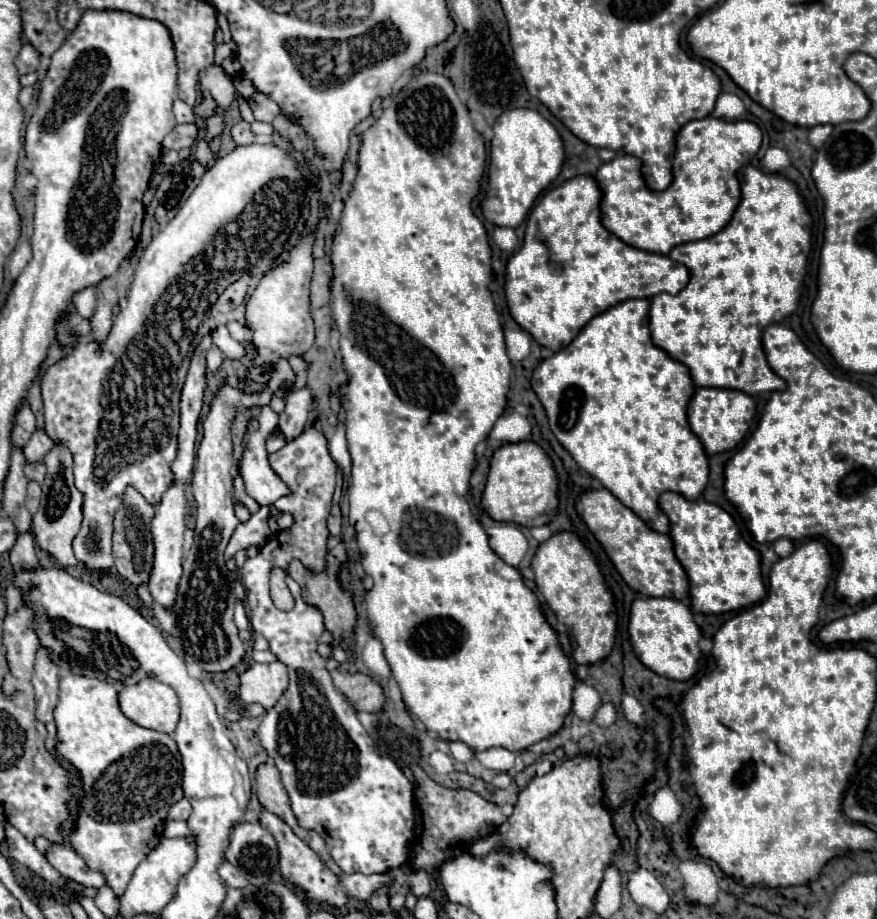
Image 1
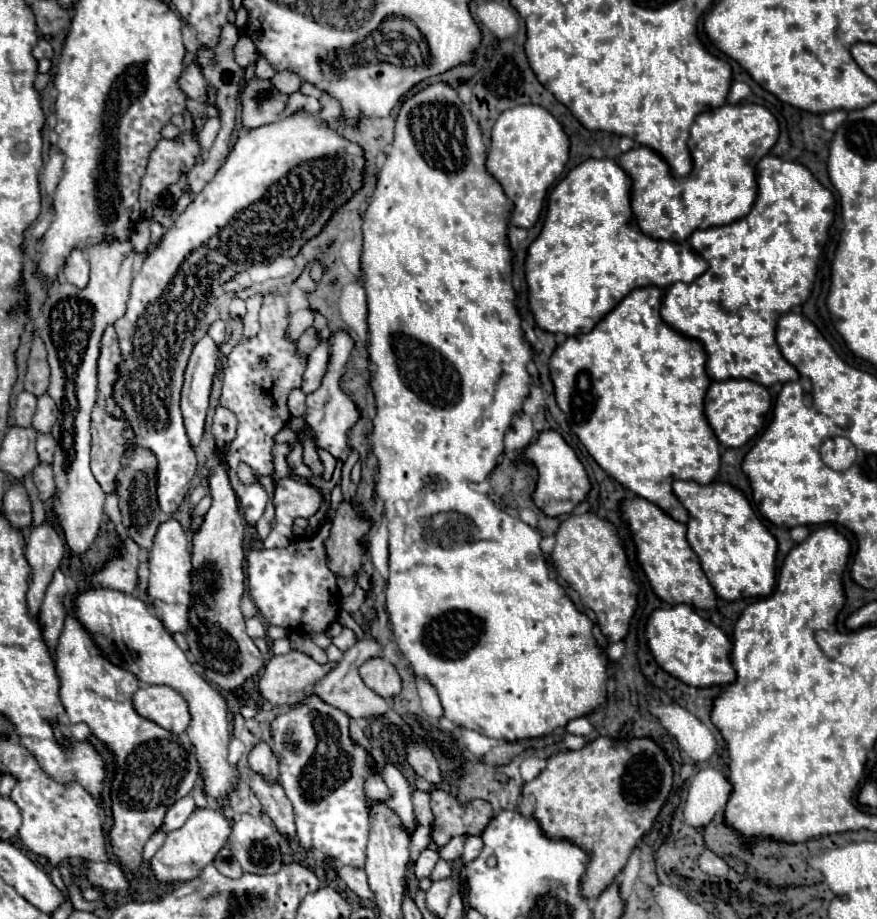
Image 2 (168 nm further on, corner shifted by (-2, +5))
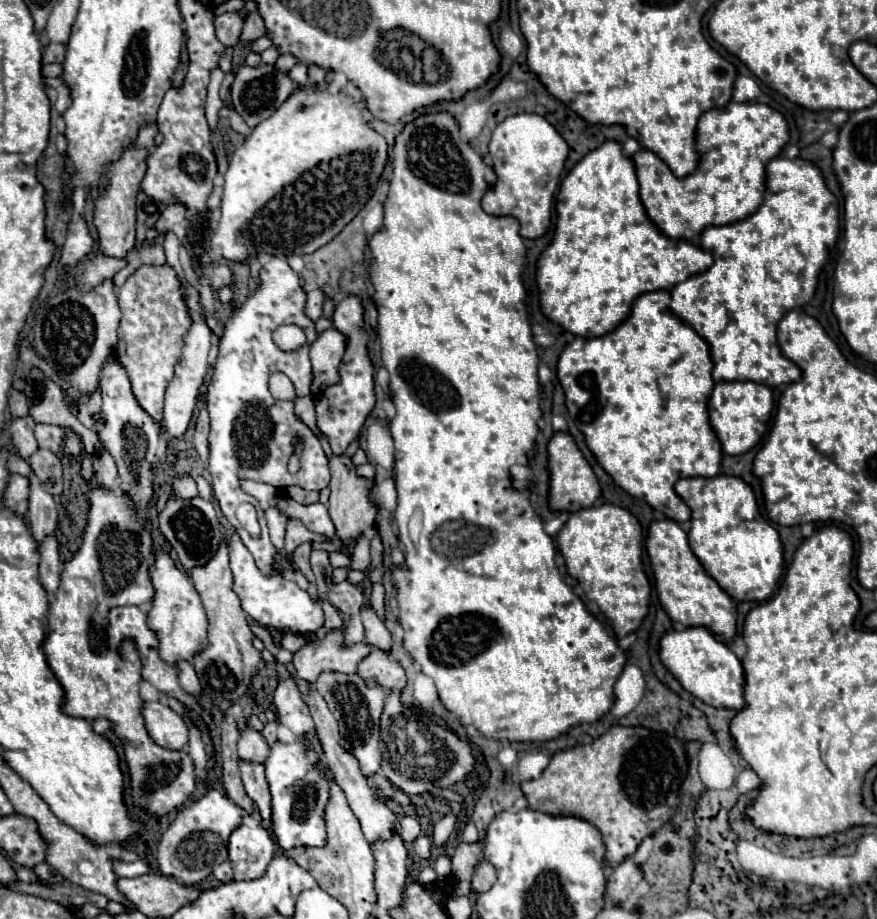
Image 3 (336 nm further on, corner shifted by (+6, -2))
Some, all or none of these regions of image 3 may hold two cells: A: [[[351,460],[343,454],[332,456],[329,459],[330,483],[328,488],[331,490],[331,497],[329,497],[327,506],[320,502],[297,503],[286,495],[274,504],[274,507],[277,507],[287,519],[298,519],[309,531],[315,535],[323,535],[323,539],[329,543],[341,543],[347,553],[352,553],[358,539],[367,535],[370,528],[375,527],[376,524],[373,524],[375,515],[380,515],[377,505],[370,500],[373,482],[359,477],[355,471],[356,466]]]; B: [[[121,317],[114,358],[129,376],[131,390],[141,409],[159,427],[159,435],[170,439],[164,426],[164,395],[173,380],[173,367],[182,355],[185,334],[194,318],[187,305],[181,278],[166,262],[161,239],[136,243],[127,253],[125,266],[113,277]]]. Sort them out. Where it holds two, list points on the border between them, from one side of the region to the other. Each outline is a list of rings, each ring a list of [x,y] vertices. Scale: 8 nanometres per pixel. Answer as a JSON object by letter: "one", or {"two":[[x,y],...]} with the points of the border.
{"A":{"two":[[327,505],[328,515],[334,527],[334,535],[332,537],[324,536]]},"B":{"two":[[166,262],[160,265],[141,264],[117,289]]}}

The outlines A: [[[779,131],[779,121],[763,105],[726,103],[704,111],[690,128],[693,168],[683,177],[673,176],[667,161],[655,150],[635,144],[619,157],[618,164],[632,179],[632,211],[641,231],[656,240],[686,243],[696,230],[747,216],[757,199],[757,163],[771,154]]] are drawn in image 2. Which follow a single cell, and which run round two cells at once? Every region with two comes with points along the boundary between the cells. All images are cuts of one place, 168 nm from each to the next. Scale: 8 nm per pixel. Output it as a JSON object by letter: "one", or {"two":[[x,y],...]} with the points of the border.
{"A":"one"}

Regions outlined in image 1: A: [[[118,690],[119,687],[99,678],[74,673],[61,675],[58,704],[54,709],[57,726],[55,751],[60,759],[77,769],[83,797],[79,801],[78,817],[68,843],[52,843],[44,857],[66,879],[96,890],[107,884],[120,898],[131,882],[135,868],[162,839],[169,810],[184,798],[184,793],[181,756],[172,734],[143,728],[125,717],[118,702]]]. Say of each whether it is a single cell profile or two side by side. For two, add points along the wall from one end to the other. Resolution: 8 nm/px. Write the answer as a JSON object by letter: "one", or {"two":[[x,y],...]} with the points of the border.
{"A":{"two":[[69,843],[84,862],[90,868],[96,870],[106,883]]}}

